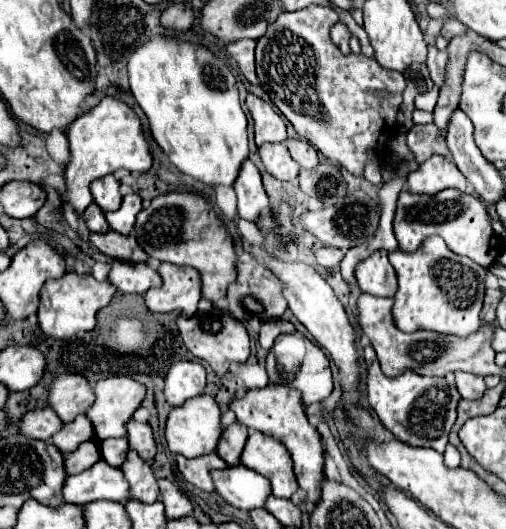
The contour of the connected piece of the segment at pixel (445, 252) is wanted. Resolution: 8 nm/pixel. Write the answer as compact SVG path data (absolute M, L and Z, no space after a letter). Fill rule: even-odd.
M437 236L425 240L421 244L421 248L417 252L391 252L389 254L389 262L397 272L397 294L395 294L395 304L393 304L393 322L397 324L397 328L401 332L415 332L415 330L431 330L431 332L439 332L445 336L471 336L479 330L481 320L481 306L483 306L483 294L485 294L485 274L487 270L479 264L475 264L473 260L469 260L467 256L459 256L455 252L451 252L445 242Z

